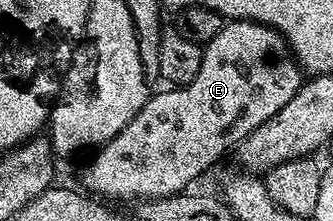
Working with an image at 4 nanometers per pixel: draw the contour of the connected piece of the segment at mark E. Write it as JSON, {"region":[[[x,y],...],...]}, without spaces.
{"region":[[[227,20],[222,26],[220,35],[216,35],[216,39],[212,39],[203,48],[200,71],[196,71],[196,79],[192,79],[192,83],[181,87],[166,87],[163,93],[155,92],[149,97],[144,103],[144,107],[140,107],[136,119],[132,119],[132,123],[128,123],[128,127],[124,127],[124,131],[120,131],[120,135],[113,137],[107,145],[101,146],[101,148],[93,154],[95,157],[83,167],[83,186],[81,185],[81,188],[85,190],[87,194],[97,195],[102,199],[110,199],[106,197],[119,197],[122,201],[134,201],[133,203],[152,201],[156,197],[174,197],[180,192],[189,190],[191,186],[193,186],[190,184],[192,184],[205,169],[212,168],[229,149],[231,152],[249,133],[256,131],[256,127],[260,127],[260,123],[272,119],[272,115],[276,115],[276,111],[280,111],[280,107],[284,107],[284,103],[288,103],[288,99],[296,96],[303,80],[303,70],[300,68],[298,62],[294,60],[289,45],[287,45],[286,40],[270,25],[261,25],[255,21]]]}

